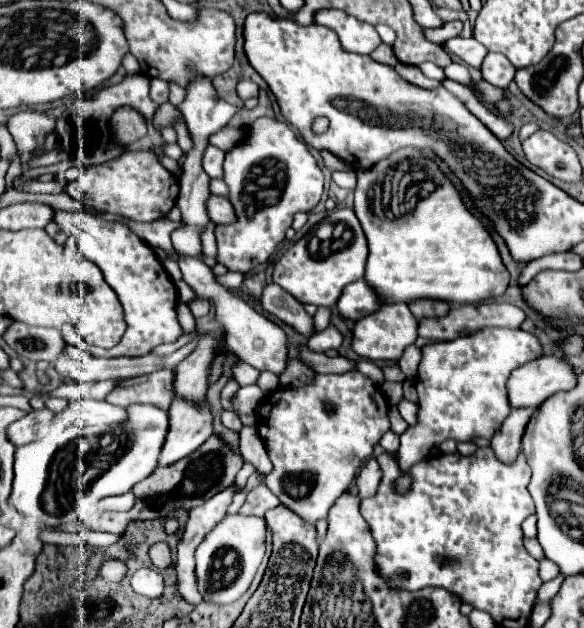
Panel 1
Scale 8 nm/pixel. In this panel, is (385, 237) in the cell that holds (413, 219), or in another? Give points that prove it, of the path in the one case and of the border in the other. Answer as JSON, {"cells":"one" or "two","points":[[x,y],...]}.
{"cells":"one","points":[[396,223]]}

